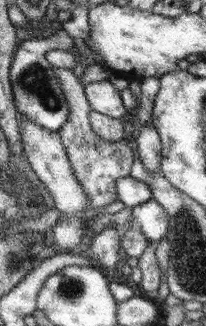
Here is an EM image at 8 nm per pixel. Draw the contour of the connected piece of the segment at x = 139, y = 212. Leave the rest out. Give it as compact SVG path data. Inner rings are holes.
M153 199L132 208L132 217L140 223L144 236L155 245L168 234L171 225L168 211Z

